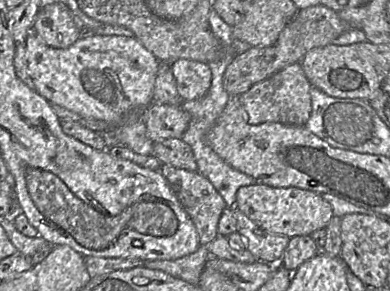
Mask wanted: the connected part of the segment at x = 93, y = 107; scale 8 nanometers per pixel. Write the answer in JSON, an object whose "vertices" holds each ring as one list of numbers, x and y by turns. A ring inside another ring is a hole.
{"vertices":[[29,30,24,41,26,46,27,73,31,77,35,91,50,104,57,104,84,118,101,120,114,127,115,140,141,155,152,155,154,141,147,135,141,120,143,111,153,102,153,89,159,69,159,60,138,40,115,35,92,35,80,37,65,49,48,46,35,30]]}

